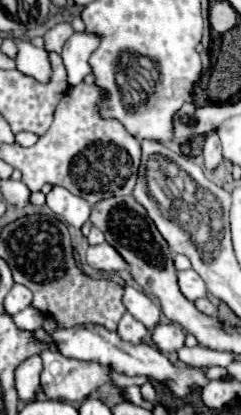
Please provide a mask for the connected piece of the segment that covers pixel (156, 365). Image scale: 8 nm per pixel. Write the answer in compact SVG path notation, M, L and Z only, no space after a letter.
M45 318L43 328L55 338L55 342L59 346L59 352L65 358L75 358L75 360L83 360L83 362L99 362L99 364L109 366L111 370L115 370L119 374L127 374L127 376L145 374L147 378L151 378L155 382L165 384L179 398L185 398L187 394L191 394L193 388L203 388L203 386L209 384L209 378L205 376L203 370L191 368L191 366L179 368L163 352L159 352L157 348L147 346L147 344L133 346L129 342L123 342L117 336L117 332L109 332L101 326L75 326L75 328L65 330L65 328L59 328L51 318Z

